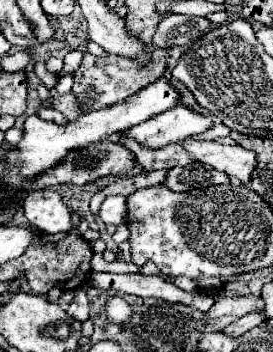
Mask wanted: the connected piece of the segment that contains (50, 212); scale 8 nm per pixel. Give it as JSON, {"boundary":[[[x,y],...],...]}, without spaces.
{"boundary":[[[50,188],[32,190],[24,198],[22,208],[30,226],[38,228],[40,232],[58,234],[70,230],[72,226],[72,214],[68,206],[62,202],[60,194]]]}

